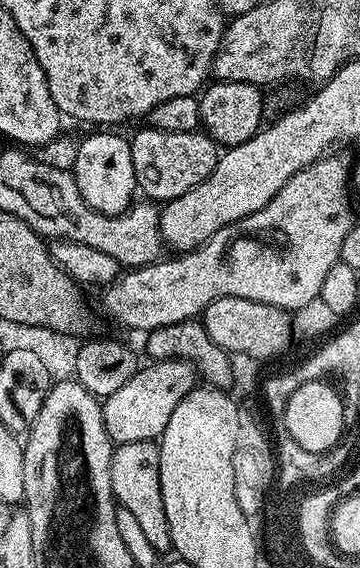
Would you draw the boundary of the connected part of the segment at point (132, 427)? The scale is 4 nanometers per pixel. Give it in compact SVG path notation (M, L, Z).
M156 361L148 366L148 369L140 368L129 383L124 383L102 402L105 427L112 442L124 445L162 437L173 411L177 411L177 403L196 388L197 370L187 361Z

